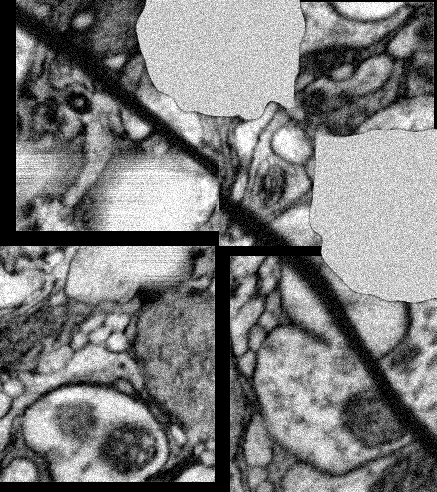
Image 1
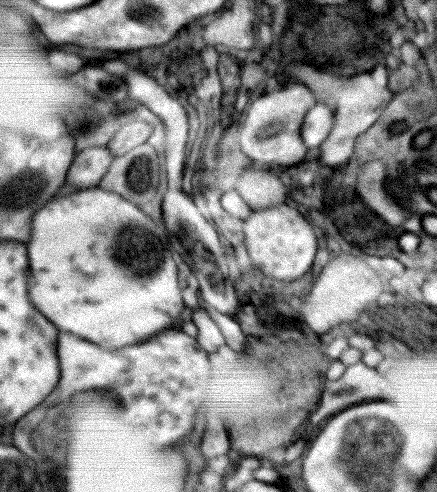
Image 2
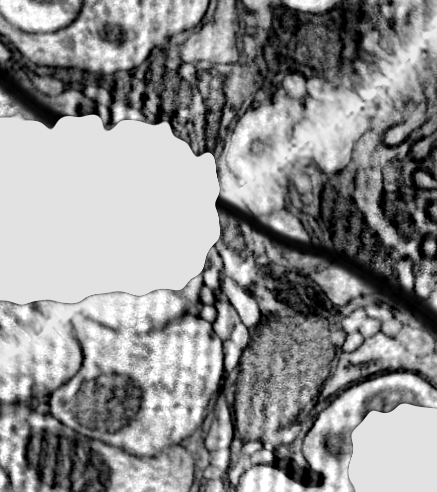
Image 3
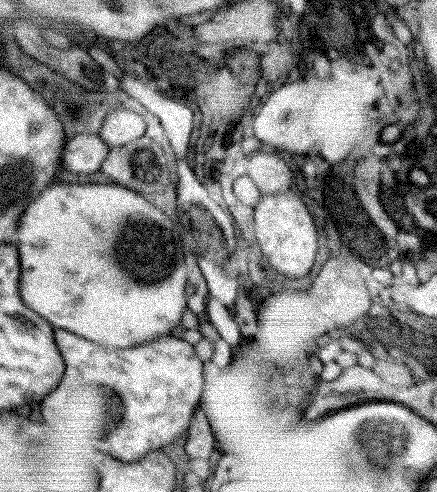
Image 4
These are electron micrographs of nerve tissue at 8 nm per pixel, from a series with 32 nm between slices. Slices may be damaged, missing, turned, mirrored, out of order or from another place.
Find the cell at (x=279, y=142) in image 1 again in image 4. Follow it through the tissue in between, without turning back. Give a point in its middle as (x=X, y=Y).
(x=126, y=126)

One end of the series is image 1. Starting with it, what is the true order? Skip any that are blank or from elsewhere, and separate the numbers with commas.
1, 4, 3, 2

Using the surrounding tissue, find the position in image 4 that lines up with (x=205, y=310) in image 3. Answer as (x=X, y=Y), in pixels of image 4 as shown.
(x=188, y=333)

